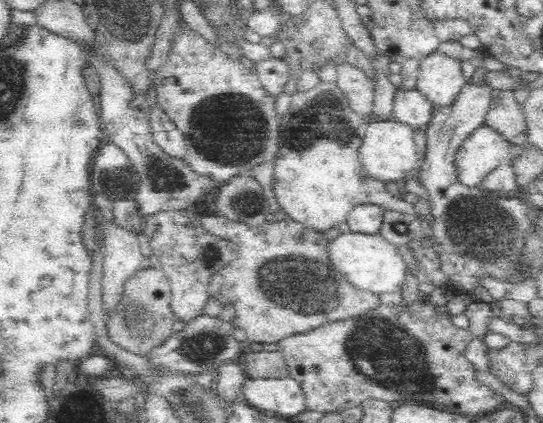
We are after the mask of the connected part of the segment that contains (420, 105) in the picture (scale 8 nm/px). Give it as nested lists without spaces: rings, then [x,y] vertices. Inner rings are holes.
[[[417,90],[410,93],[397,91],[395,94],[391,119],[406,124],[414,132],[425,132],[426,138],[433,114],[433,106]]]

